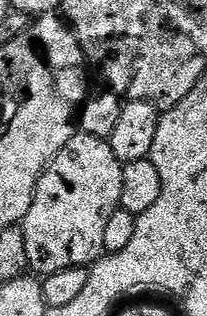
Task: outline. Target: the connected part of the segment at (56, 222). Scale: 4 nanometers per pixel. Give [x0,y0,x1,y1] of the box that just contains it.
[22,131,124,278]

